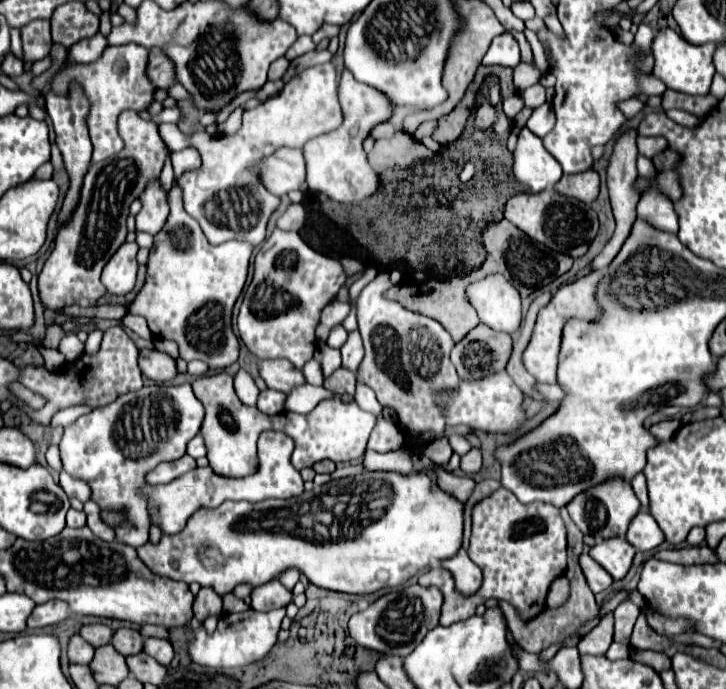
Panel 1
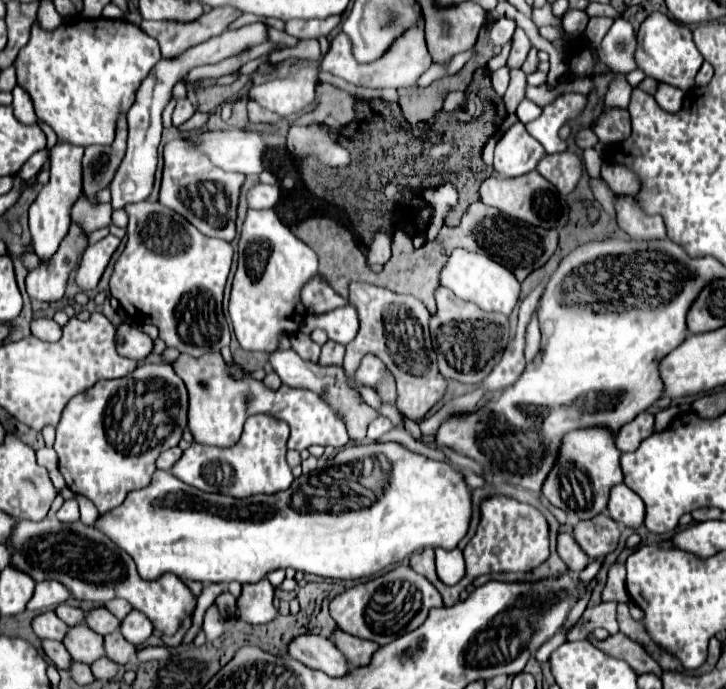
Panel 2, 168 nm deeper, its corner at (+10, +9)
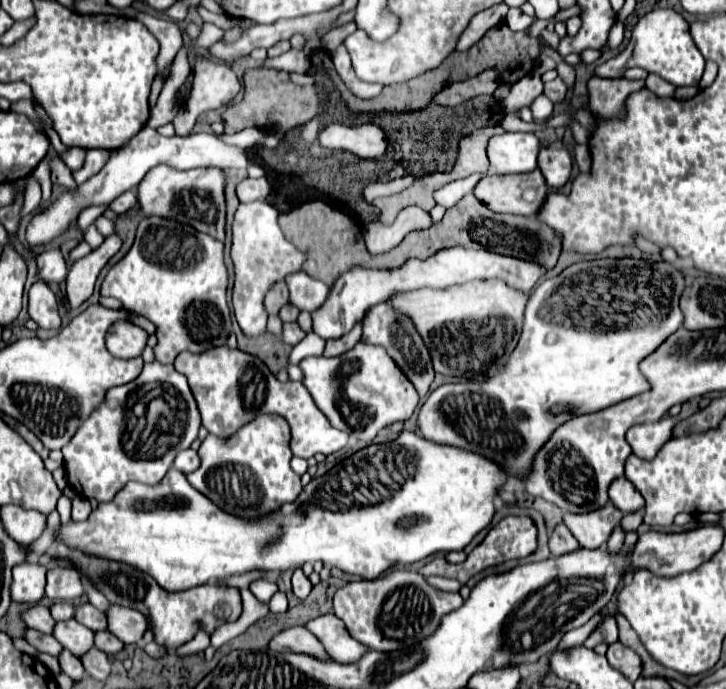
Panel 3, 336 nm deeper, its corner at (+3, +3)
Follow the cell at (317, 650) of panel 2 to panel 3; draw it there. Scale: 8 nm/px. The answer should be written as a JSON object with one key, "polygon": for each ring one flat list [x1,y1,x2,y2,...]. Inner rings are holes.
{"polygon":[[299,626,299,628,287,628,285,632,279,632,271,644,271,650,275,652,297,652,297,654,307,654,313,656,321,662,331,660,331,656,327,654,327,650,323,648,323,644,317,640,317,636,313,636,307,628]]}

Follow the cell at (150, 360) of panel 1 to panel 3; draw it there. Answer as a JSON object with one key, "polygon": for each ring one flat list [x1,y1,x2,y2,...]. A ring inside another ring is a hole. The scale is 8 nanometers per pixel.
{"polygon":[[119,320,107,334,107,348,115,358,131,360,143,354,149,334,133,322]]}

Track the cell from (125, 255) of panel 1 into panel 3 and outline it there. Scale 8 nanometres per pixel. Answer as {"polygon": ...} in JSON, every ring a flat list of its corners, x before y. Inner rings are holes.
{"polygon":[[109,236,97,250,93,250,89,256,77,260,71,266,67,274,67,300,71,308,81,306,93,294,99,272,109,262,109,258,119,252,119,248,121,248,121,238]]}

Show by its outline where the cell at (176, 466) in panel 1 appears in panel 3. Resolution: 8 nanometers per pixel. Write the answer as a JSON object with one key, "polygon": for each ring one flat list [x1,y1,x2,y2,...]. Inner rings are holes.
{"polygon":[[189,448,189,450,183,450,183,452,177,454,173,466,175,466,179,472,189,474,189,472,193,472,193,470,199,466,199,456,197,456,197,452,191,450,191,448]]}

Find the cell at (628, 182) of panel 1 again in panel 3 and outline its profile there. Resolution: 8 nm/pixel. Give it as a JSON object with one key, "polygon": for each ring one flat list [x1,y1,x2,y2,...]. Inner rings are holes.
{"polygon":[[657,8,649,14,645,14,637,26,633,28,633,52,627,52,629,58,623,60,625,52,621,52,617,58,601,64,595,72,599,78,623,78,623,72,627,68,643,68,651,74,661,76,663,80,671,82,673,86,697,86,701,76,703,76,703,68,705,68,705,58,699,52,699,48,695,46,691,34,689,34,689,24,685,22,685,18,673,10,663,10]]}

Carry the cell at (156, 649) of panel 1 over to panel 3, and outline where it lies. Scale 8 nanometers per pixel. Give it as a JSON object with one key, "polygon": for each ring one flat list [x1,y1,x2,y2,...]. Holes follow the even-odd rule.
{"polygon":[[111,606,107,612,107,620,109,620,109,632,113,632,125,644,139,642,149,628,147,618,133,608]]}

